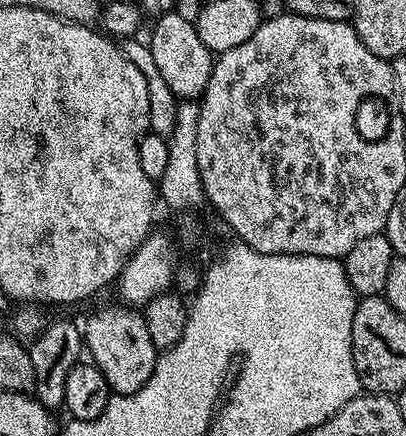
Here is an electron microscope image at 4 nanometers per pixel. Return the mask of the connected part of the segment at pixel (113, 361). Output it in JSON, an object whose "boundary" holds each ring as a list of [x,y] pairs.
{"boundary":[[[127,305],[119,307],[103,307],[95,311],[87,319],[87,327],[82,328],[81,334],[85,340],[85,351],[90,362],[105,377],[116,395],[137,393],[155,368],[157,352],[153,340],[149,337],[149,329],[145,329],[145,321],[138,310]]]}

